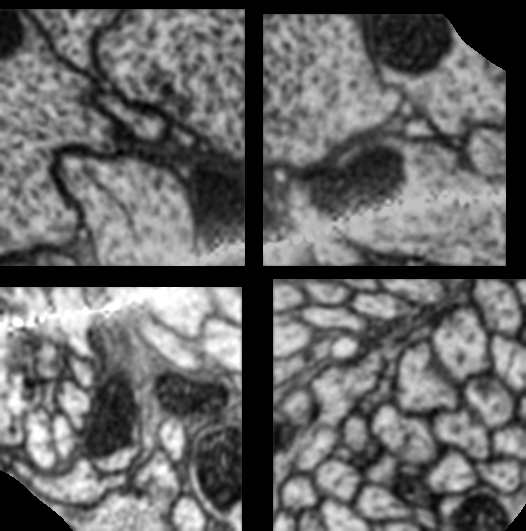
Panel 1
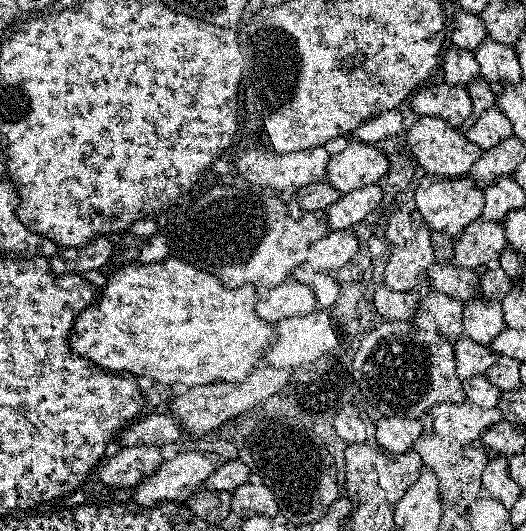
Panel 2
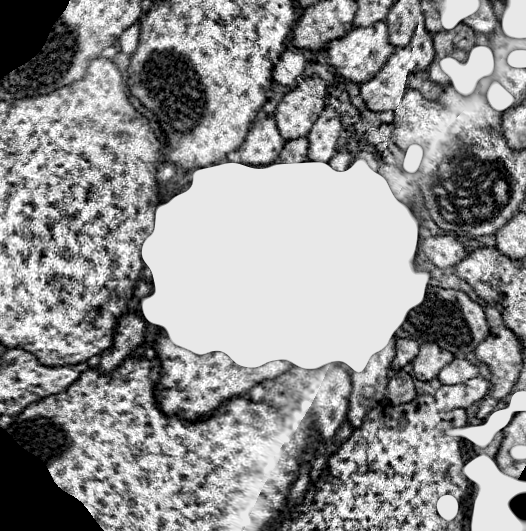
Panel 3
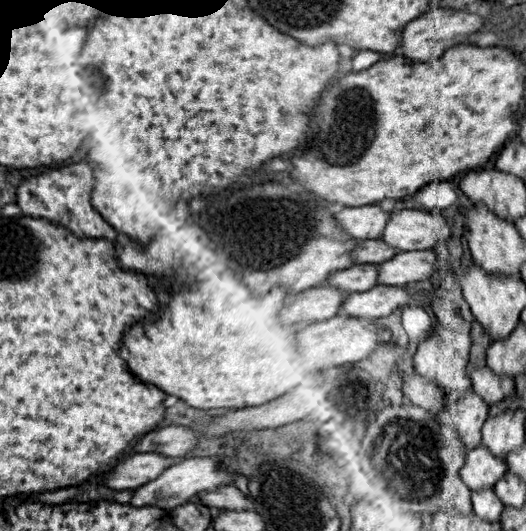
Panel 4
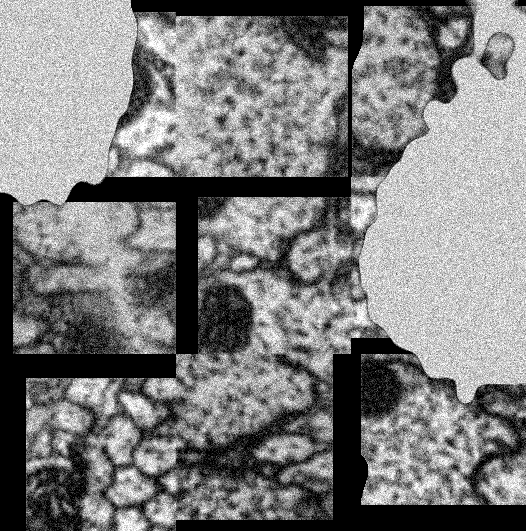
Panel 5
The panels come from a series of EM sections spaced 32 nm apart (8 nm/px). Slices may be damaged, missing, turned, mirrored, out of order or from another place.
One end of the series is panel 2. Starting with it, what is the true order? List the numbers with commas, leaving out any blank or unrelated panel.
2, 5, 4, 3, 1

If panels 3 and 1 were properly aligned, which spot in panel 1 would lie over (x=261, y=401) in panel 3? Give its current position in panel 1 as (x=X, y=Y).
(x=74, y=233)

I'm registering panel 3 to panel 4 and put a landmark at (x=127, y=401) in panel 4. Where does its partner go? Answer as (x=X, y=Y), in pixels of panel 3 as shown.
(x=226, y=442)

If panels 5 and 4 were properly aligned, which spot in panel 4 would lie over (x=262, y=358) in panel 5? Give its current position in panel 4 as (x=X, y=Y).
(x=116, y=381)

